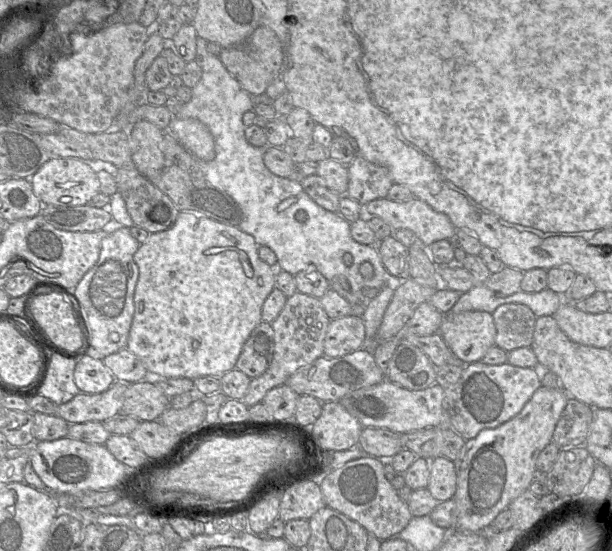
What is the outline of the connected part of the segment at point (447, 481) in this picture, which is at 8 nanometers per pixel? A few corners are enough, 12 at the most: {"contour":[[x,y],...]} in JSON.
{"contour":[[430,460],[427,489],[439,502],[457,486],[454,461]]}

